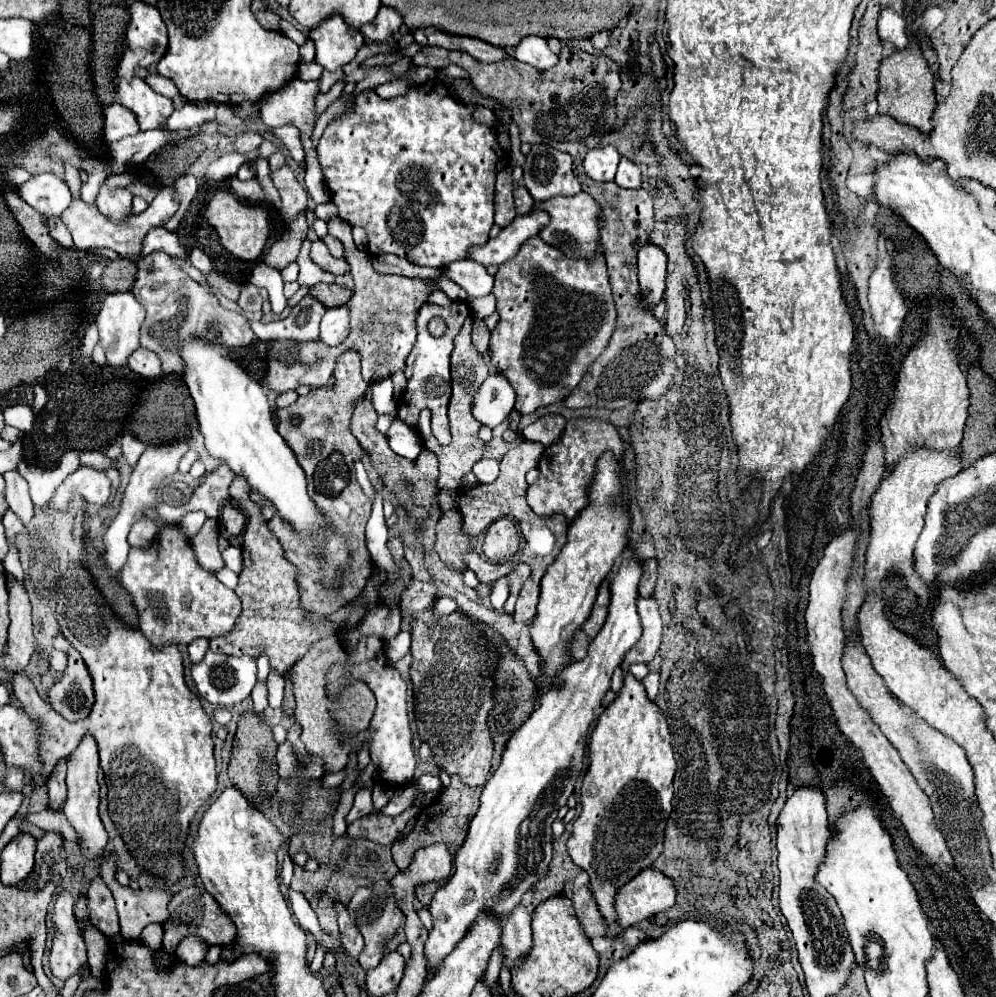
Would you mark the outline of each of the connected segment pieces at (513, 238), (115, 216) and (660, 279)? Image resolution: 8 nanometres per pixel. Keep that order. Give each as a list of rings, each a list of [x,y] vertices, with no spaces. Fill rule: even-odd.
[[[539,208],[531,210],[525,216],[515,216],[515,220],[509,226],[505,226],[497,238],[491,238],[481,248],[473,248],[469,258],[483,266],[489,266],[489,264],[499,266],[509,258],[513,258],[525,240],[537,236],[539,230],[549,224],[549,220],[551,220],[549,214]]]
[[[105,184],[101,186],[99,190],[99,196],[97,196],[97,208],[99,212],[113,220],[113,224],[121,226],[129,220],[129,216],[133,216],[131,212],[131,192],[127,188],[117,188],[117,190],[109,190]]]
[[[645,244],[639,250],[639,284],[645,292],[649,304],[657,306],[665,292],[665,276],[667,276],[667,254],[655,246]]]

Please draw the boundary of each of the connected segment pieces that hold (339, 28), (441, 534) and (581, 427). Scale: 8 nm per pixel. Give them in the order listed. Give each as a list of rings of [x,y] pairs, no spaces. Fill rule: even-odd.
[[[331,16],[329,20],[325,20],[325,24],[321,24],[321,28],[315,28],[309,38],[313,38],[317,46],[315,62],[331,72],[351,62],[359,46],[365,42],[359,32],[353,32],[345,24],[345,20],[341,20],[341,16]]]
[[[447,510],[441,514],[437,522],[437,542],[435,550],[439,558],[453,570],[463,572],[463,552],[465,552],[465,538],[461,536],[461,514],[457,510]]]
[[[575,418],[567,422],[561,438],[543,450],[539,460],[541,478],[529,486],[527,502],[539,516],[551,516],[555,512],[565,514],[571,522],[587,506],[587,486],[593,480],[597,456],[605,450],[613,450],[617,456],[623,456],[623,440],[617,428],[611,422]]]

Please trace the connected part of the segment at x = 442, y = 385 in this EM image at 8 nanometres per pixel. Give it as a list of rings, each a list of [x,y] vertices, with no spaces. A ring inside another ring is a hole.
[[[455,300],[449,308],[441,308],[437,304],[423,304],[419,310],[419,316],[417,316],[417,332],[419,332],[417,344],[413,346],[413,352],[407,358],[405,376],[409,380],[409,386],[399,402],[399,420],[403,420],[411,428],[417,428],[419,412],[423,408],[429,408],[433,412],[431,414],[431,428],[433,428],[435,438],[441,444],[451,442],[451,430],[449,430],[449,418],[447,418],[447,408],[449,408],[449,400],[451,400],[449,360],[451,360],[451,352],[453,352],[453,340],[455,340],[457,332],[461,330],[461,324],[465,322],[467,314],[469,314],[469,306],[463,300]],[[433,316],[441,316],[447,322],[447,332],[441,338],[433,338],[427,330],[427,322]]]

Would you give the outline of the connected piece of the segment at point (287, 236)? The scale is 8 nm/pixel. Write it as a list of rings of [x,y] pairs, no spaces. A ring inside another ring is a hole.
[[[299,212],[297,218],[283,232],[281,240],[271,246],[269,254],[265,256],[265,262],[279,270],[285,268],[289,262],[295,262],[303,240],[307,240],[307,232],[309,232],[309,224],[305,220],[305,212]]]

